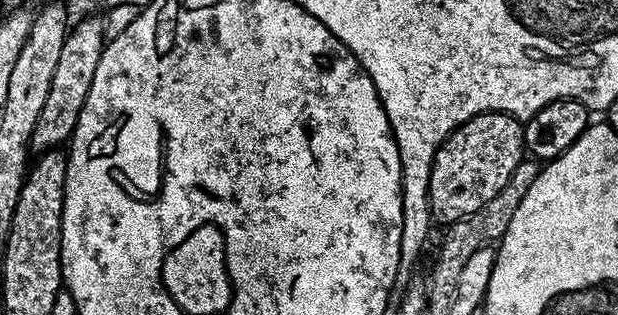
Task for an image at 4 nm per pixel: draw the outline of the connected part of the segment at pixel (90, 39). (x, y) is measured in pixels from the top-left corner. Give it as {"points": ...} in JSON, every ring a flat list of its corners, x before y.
{"points":[[88,17,77,25,75,22,69,28,66,43,62,43,62,56,58,59,54,80,50,82,50,95,46,95,46,104,38,115,38,123,34,123,34,135,30,142,33,150,54,149,71,138,76,130,78,115,82,115,86,95,90,95,90,83,94,83,94,71,98,71,98,59,102,59,105,44,104,25,96,17]]}

